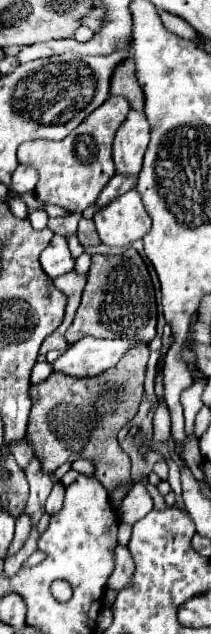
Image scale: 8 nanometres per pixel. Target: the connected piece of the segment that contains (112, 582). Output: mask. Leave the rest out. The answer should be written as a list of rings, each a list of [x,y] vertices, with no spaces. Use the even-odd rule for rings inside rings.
[[[116,544],[116,548],[114,548],[114,562],[116,562],[116,566],[114,566],[114,572],[110,574],[106,586],[110,590],[118,592],[120,588],[126,588],[130,584],[132,572],[134,572],[134,560],[132,560],[132,556],[130,556],[126,546]]]

